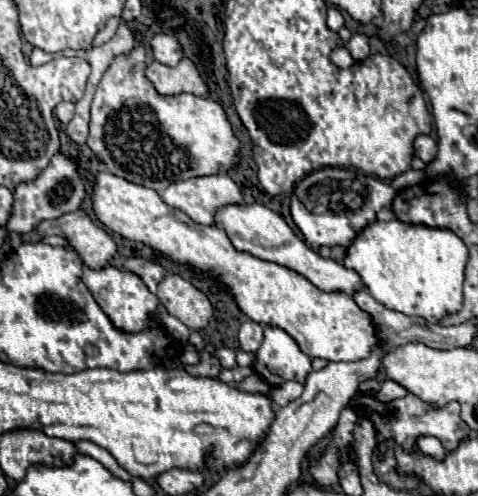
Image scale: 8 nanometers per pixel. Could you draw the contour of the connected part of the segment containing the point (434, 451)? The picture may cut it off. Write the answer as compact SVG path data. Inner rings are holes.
M420 436L420 438L418 438L418 448L420 448L424 454L428 454L428 456L432 456L432 458L438 458L438 460L442 460L444 454L446 454L444 446L440 444L440 440L436 440L436 438L432 438L432 436Z

